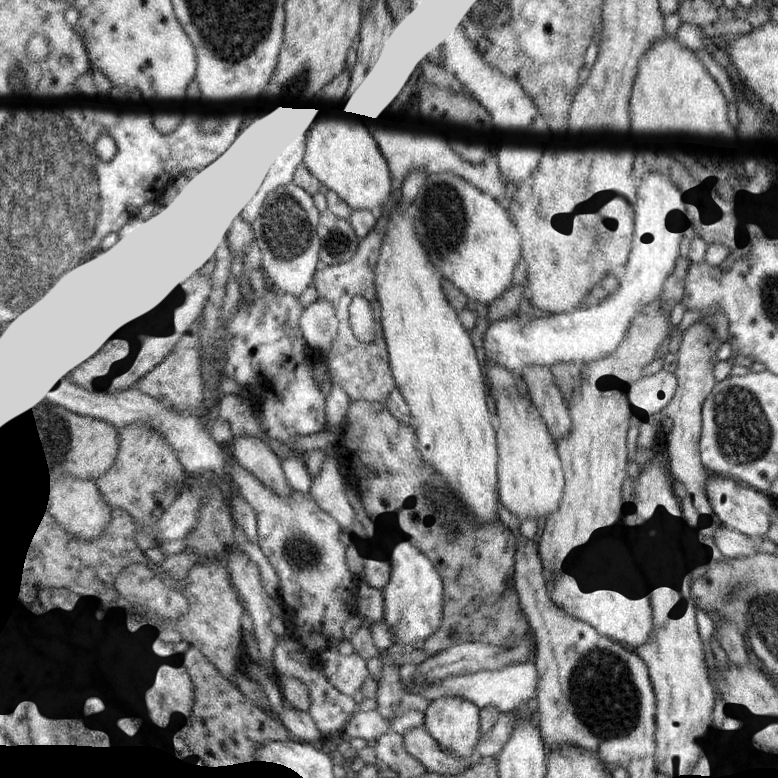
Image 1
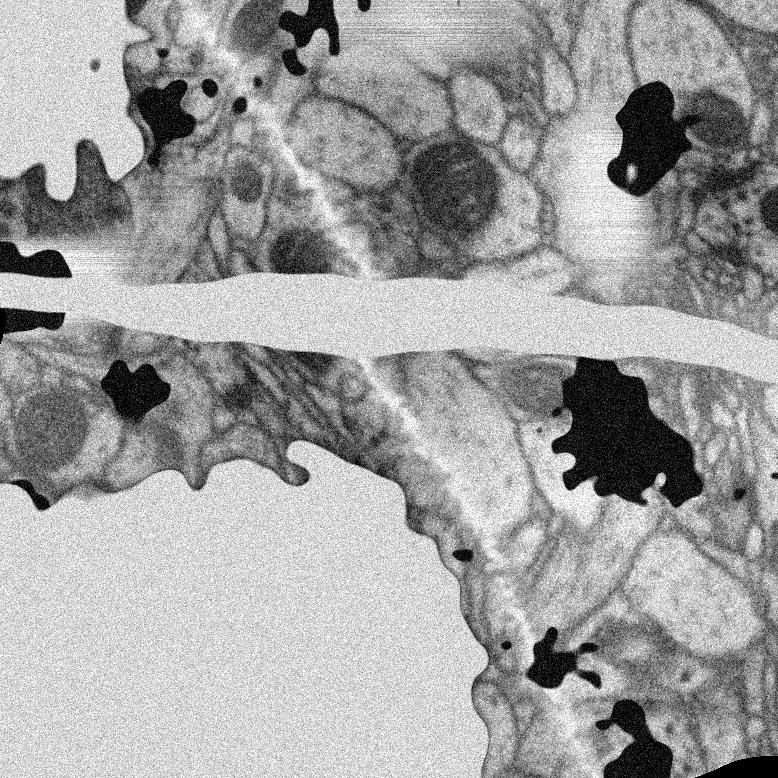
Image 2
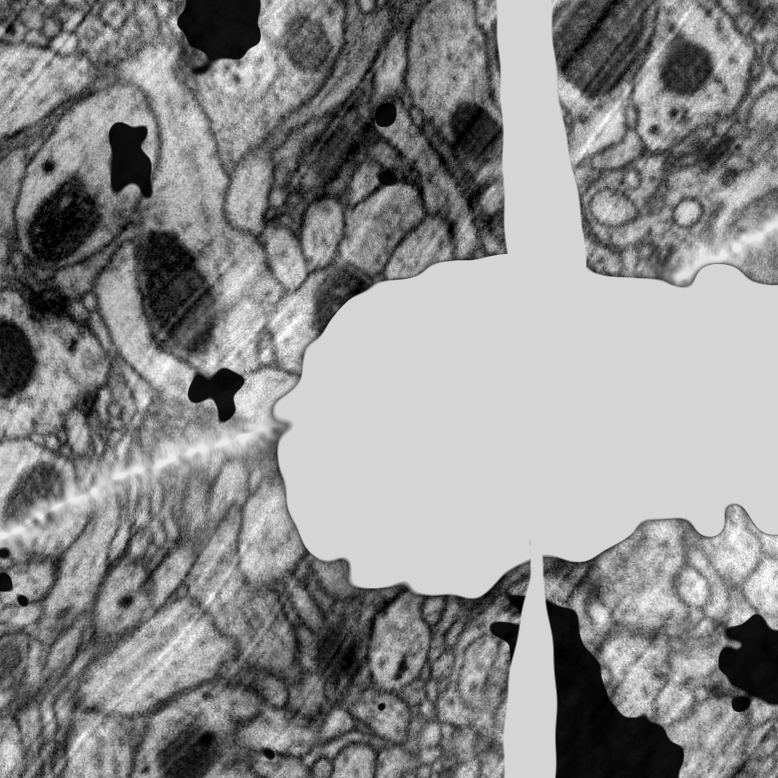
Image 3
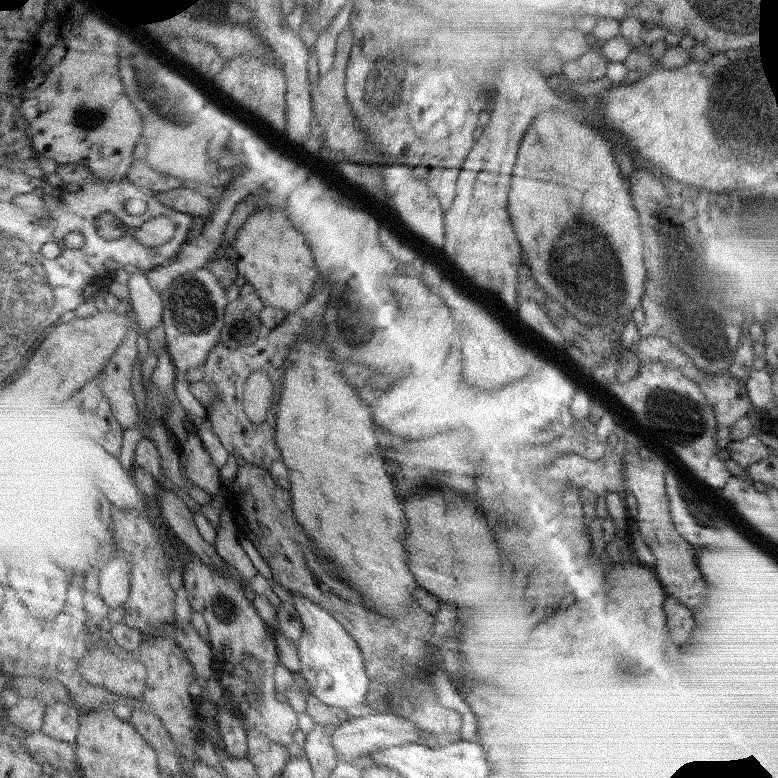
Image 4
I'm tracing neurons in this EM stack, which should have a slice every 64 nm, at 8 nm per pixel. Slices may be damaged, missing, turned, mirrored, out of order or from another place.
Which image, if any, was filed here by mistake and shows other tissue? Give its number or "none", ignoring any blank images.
none

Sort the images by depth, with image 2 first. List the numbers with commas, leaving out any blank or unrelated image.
2, 3, 4, 1

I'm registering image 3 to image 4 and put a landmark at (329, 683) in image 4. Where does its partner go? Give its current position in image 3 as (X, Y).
(402, 661)

